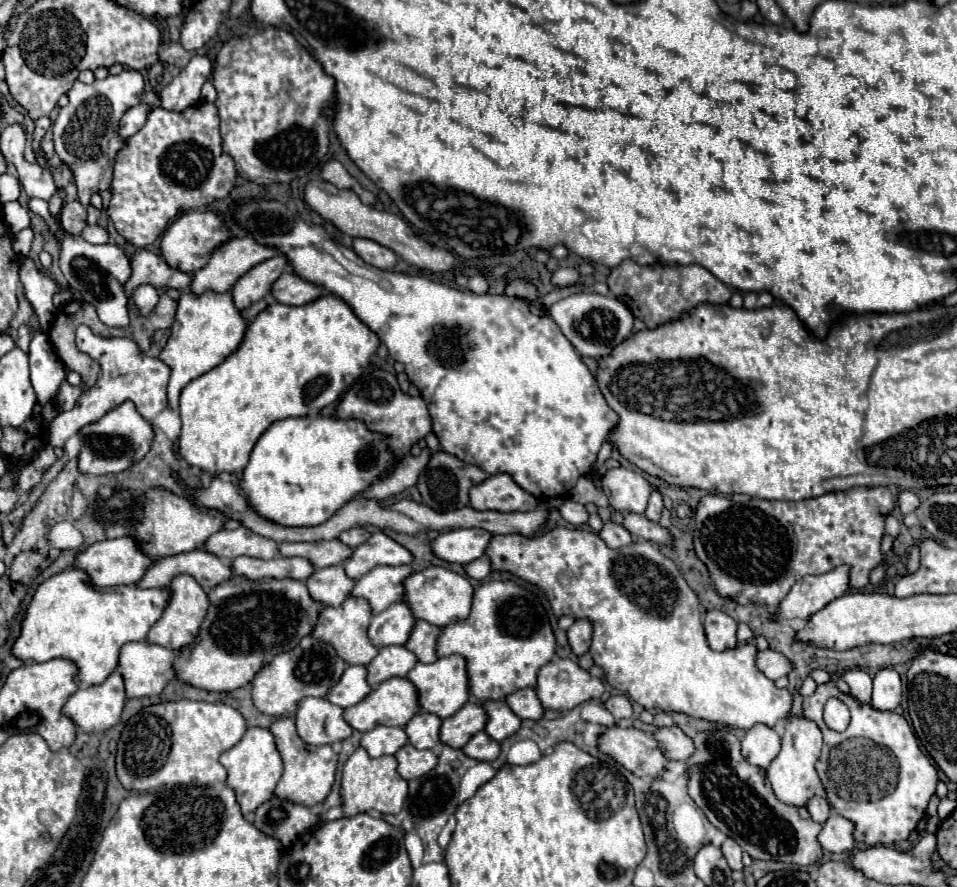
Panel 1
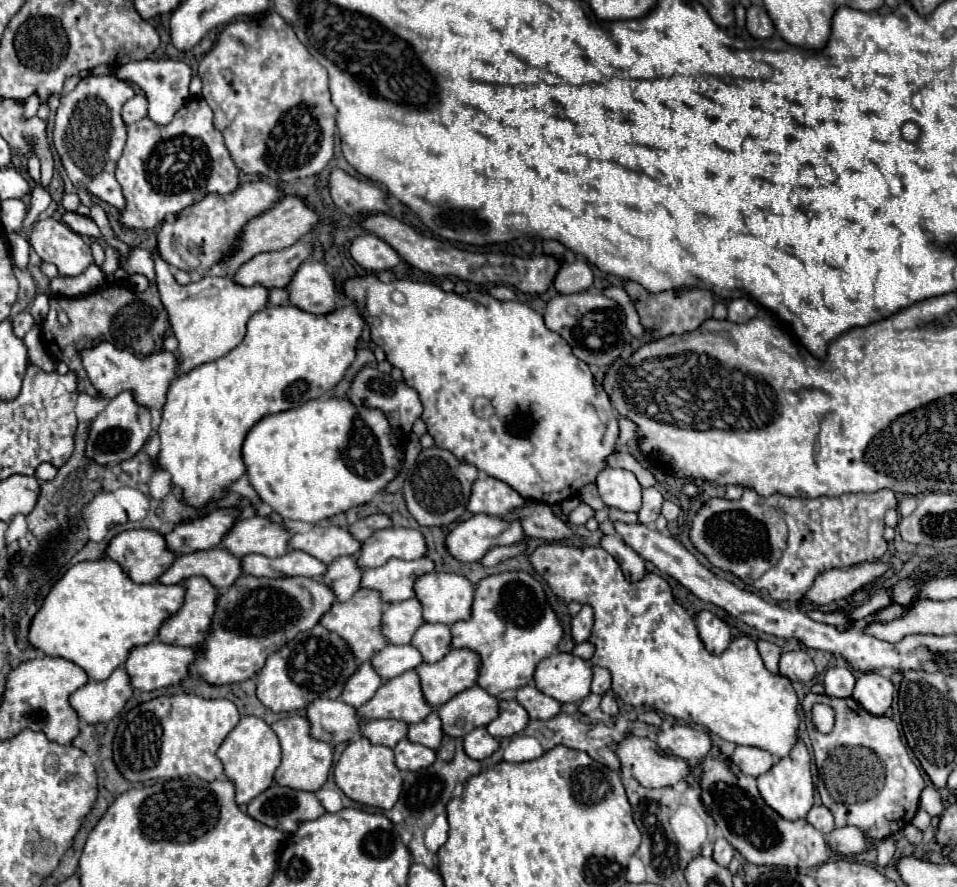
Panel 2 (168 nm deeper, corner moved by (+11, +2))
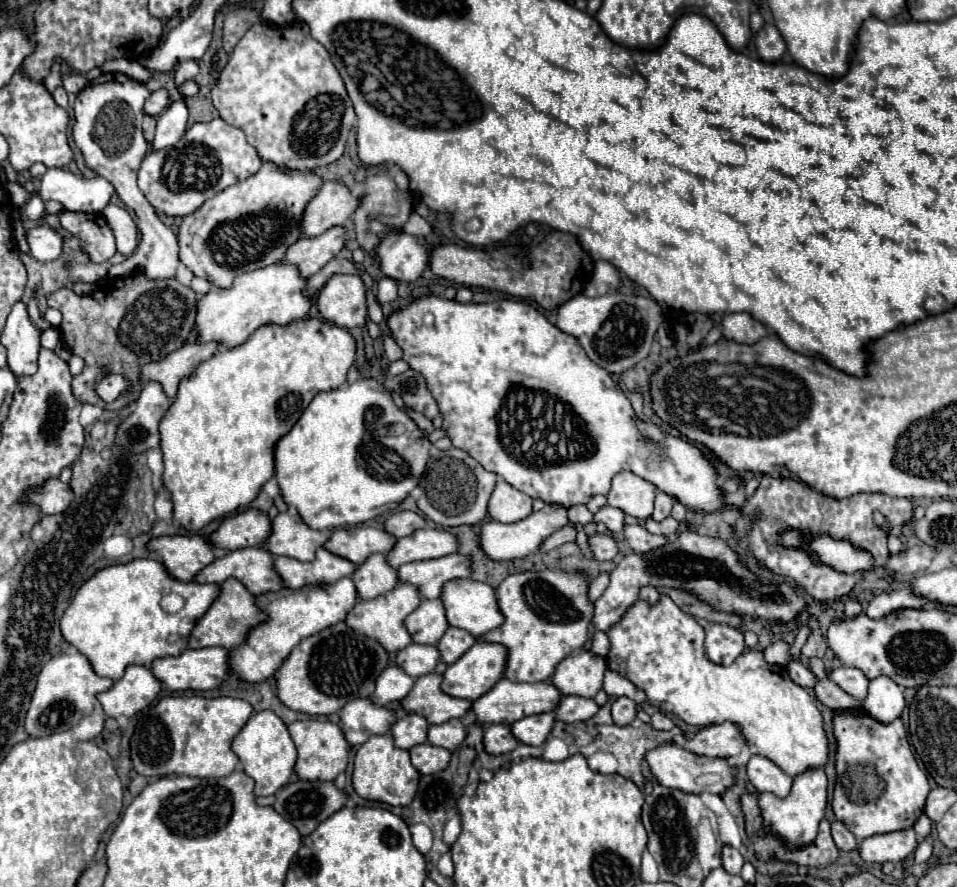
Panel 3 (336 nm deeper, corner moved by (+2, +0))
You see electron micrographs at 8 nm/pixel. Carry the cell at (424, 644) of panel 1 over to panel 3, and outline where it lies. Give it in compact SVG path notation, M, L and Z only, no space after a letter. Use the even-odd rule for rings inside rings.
M450 627L444 637L440 639L440 643L436 645L440 655L442 655L442 661L452 665L454 661L458 661L472 645L476 643L476 637L472 637L468 631L464 629L458 629L458 627Z

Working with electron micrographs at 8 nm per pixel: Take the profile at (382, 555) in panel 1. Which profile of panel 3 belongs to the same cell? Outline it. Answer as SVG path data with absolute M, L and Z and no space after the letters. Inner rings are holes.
M422 529L398 539L396 547L388 553L388 563L400 567L410 561L438 559L456 553L458 547L458 537L450 529Z

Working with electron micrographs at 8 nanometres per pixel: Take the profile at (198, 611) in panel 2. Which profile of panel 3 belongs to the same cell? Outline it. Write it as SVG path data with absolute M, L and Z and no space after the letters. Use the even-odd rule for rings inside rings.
M228 579L220 583L220 597L212 603L212 607L206 611L206 615L196 623L192 635L190 635L190 647L202 649L202 647L226 647L236 649L242 645L248 637L248 631L260 623L264 623L268 617L266 613L256 605L256 595L252 595L238 579Z

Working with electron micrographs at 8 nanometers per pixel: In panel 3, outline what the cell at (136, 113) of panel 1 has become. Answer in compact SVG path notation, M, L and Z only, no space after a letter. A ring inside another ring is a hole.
M158 89L158 91L154 91L154 93L148 97L144 111L146 111L146 115L156 117L156 115L160 115L168 105L170 105L170 95L168 95L168 91L166 91L166 89Z

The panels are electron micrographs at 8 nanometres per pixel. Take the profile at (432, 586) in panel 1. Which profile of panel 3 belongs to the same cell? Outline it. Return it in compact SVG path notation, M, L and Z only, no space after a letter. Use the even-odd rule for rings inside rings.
M454 579L454 581L448 581L448 583L444 585L442 603L444 603L444 607L446 607L448 623L450 623L452 627L458 627L458 629L468 631L468 633L474 635L474 637L486 635L488 631L496 629L496 627L502 625L502 621L504 621L502 611L498 609L496 591L494 591L490 585L480 583L480 581L474 581L474 579Z

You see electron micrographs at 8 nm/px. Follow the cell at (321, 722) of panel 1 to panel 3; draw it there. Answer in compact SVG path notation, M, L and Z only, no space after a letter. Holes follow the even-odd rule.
M370 699L350 701L340 711L342 731L350 745L362 745L372 735L382 735L390 731L390 725L396 721L396 713L382 705L372 703Z

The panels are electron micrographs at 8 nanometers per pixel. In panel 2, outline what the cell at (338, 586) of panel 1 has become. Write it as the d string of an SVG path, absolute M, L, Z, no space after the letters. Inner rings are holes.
M339 557L327 565L321 583L331 587L337 601L347 601L359 589L361 569L355 563L355 557Z

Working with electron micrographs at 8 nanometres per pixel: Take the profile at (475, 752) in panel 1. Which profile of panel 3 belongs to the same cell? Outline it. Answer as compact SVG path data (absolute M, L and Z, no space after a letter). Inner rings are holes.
M492 723L484 727L484 747L488 753L492 755L502 755L502 753L510 753L512 749L516 749L520 741L512 735L510 725L502 725L502 723Z

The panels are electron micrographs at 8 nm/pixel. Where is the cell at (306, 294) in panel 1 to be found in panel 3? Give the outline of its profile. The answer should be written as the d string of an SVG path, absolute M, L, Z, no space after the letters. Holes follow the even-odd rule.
M334 275L316 297L316 307L326 321L352 329L366 325L366 285L360 275Z

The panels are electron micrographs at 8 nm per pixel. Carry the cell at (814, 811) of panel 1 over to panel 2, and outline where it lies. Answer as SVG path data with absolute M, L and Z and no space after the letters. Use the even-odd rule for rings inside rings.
M813 805L811 811L805 817L813 827L817 827L823 833L829 833L835 825L833 825L833 815L825 805Z

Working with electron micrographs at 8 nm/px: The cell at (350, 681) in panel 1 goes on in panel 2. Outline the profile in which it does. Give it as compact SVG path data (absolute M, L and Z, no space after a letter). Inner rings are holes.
M361 663L361 667L357 667L357 671L349 677L349 683L345 683L345 691L341 693L341 701L349 703L351 707L361 707L363 703L367 703L375 691L381 685L381 677L375 673L375 669L371 667L371 663Z

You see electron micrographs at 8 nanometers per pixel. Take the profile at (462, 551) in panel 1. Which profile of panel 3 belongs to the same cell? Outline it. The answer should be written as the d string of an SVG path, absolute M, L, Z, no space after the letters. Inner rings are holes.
M544 505L544 509L530 513L526 519L504 525L498 521L490 521L484 523L480 529L480 547L486 551L486 555L494 561L504 561L504 559L520 559L520 557L528 557L532 553L536 553L542 543L546 541L546 537L550 537L554 531L566 527L568 521L568 509L562 505Z

